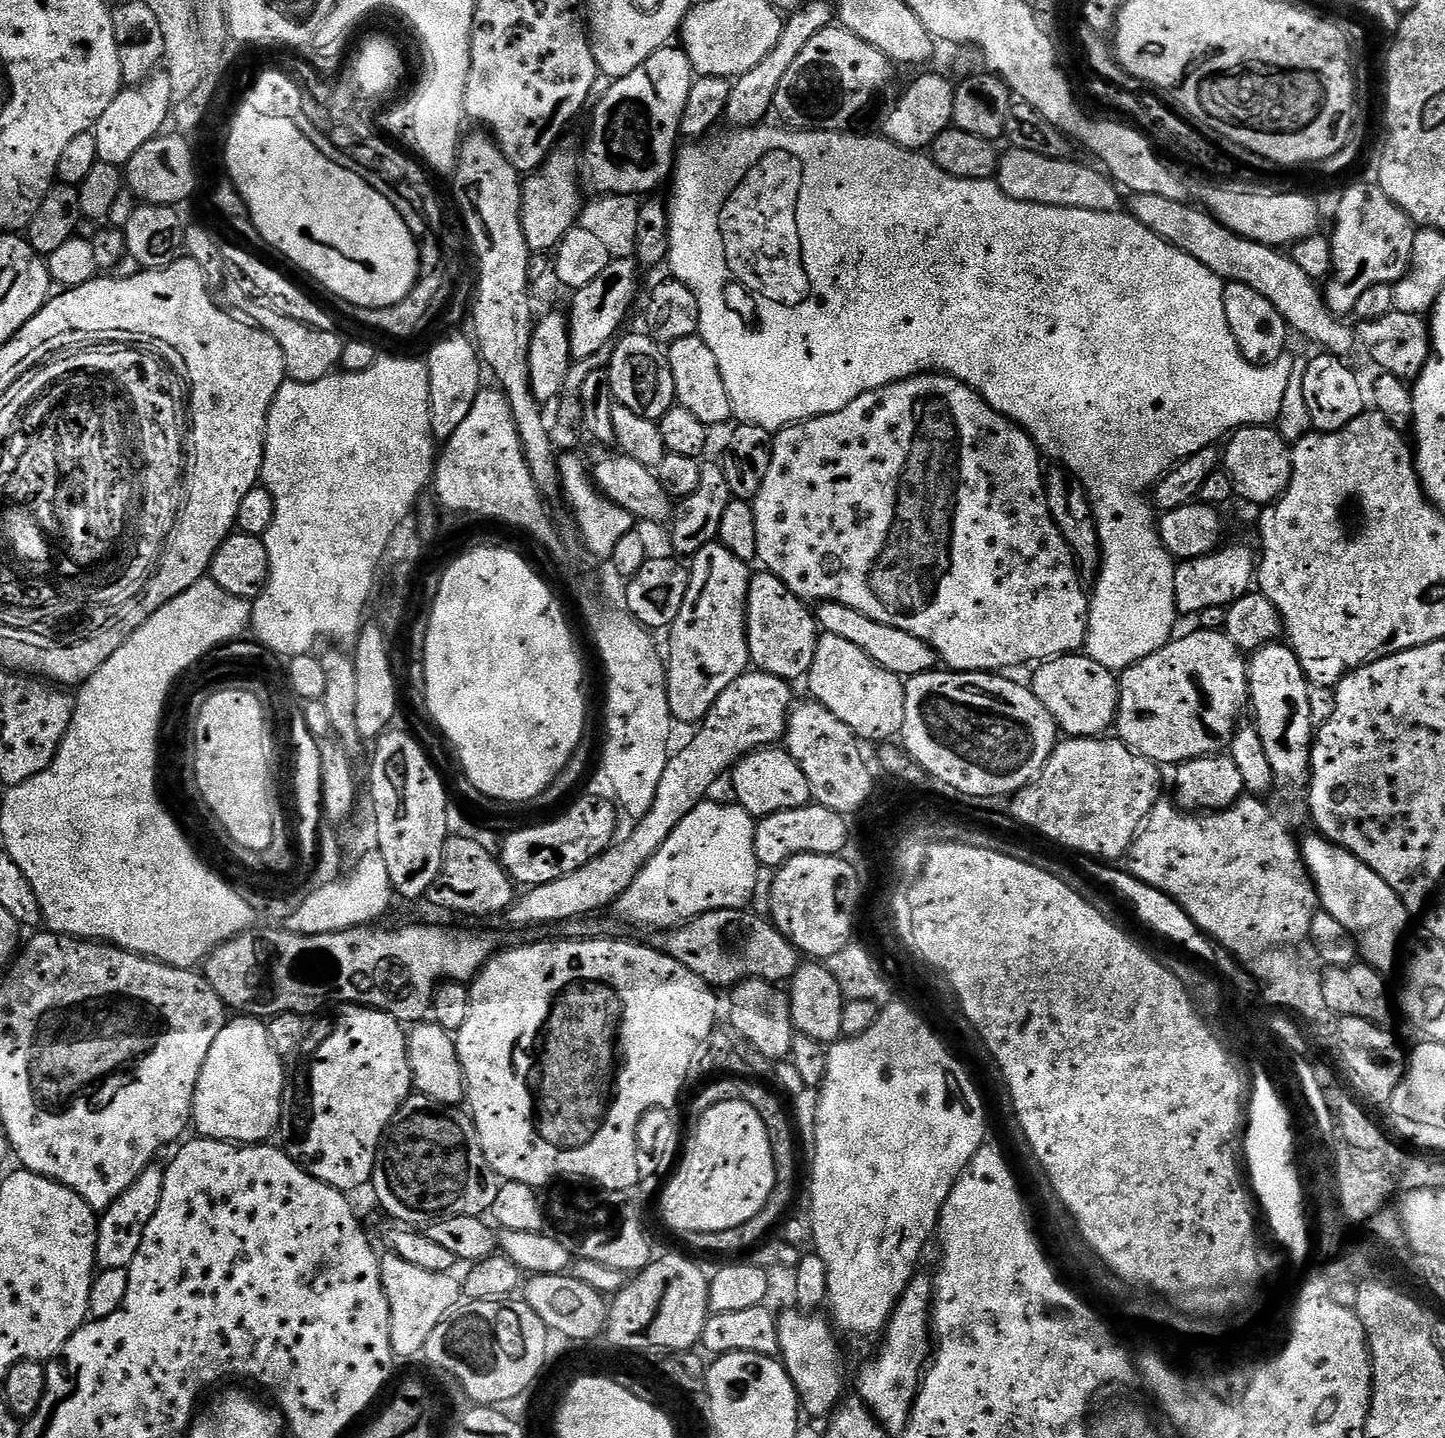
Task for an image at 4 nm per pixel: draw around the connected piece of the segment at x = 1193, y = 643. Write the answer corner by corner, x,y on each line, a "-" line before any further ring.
1193,631
1189,636
1177,635
1168,641
1168,645
1166,645
1165,648
1123,669
1118,676
1120,701
1116,706
1115,735
1130,751
1136,752
1139,756
1145,756
1148,760
1153,760
1158,766
1165,766
1164,764
1175,766
1185,764
1186,761
1193,760
1194,758
1214,756
1223,753
1225,749
1229,747
1232,735
1237,730
1238,721
1241,719
1241,717
1239,718
1240,711
1242,711
1243,708
1247,709
1250,704
1248,699
1248,665
1240,649
1234,646
1234,642
1230,642
1230,638
1224,635
1223,631

